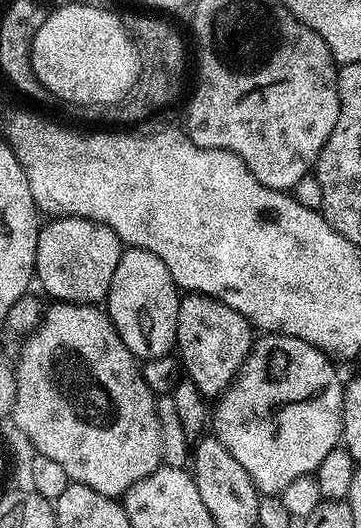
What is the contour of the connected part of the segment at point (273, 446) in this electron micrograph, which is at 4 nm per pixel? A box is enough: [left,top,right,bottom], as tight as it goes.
[213,332,343,495]

